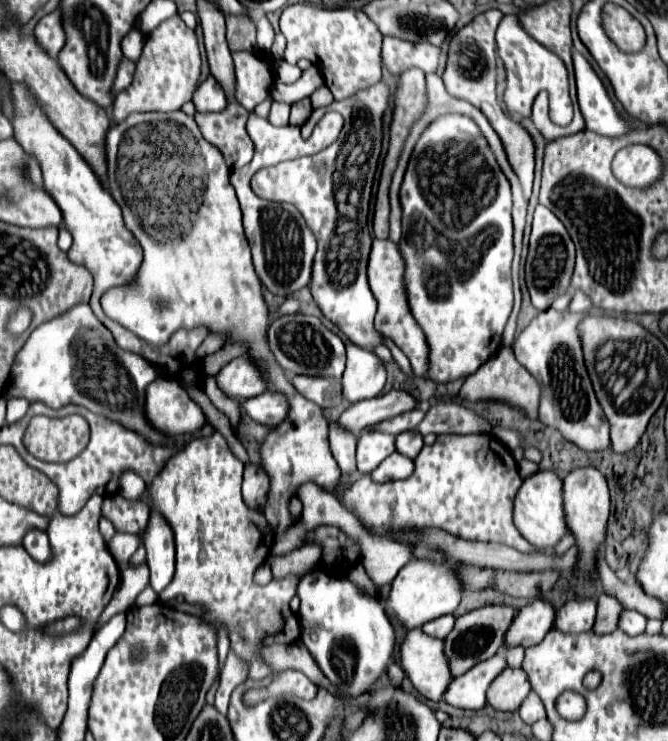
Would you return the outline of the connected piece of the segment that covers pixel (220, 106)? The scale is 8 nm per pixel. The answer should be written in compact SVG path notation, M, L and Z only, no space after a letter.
M211 76L199 84L195 96L193 96L193 104L197 108L197 112L223 112L227 108L227 100L225 94L221 92L221 86L217 82L211 80Z

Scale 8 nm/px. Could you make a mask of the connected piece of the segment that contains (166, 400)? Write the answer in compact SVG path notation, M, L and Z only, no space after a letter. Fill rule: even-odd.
M157 378L149 384L145 410L149 412L149 420L153 420L161 432L169 432L169 436L193 434L207 424L199 404L193 402L187 390L175 380Z

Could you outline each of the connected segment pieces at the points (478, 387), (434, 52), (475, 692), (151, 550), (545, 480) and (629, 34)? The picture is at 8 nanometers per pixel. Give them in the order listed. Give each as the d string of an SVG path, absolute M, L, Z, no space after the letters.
M499 348L475 374L467 376L461 392L463 398L467 400L483 400L483 398L491 398L491 400L503 400L509 402L513 406L523 408L531 418L537 418L537 406L539 406L539 384L537 380L533 380L533 376L529 376L529 372L515 360L515 354L511 348Z
M383 38L383 66L389 74L401 76L411 66L423 70L425 74L437 72L439 66L439 48L433 48L431 44L409 44L405 40L393 40Z
M501 650L497 656L491 656L489 660L475 664L469 672L457 676L445 694L445 702L455 708L483 708L487 704L487 688L505 668L507 660Z
M151 512L149 526L145 532L147 564L151 570L151 588L163 592L173 580L175 572L175 542L169 524L155 512Z
M537 472L529 480L525 480L517 492L517 500L513 506L515 506L513 520L519 532L531 546L539 550L555 548L565 534L571 534L567 528L567 518L563 508L563 482L555 472Z
M607 4L603 10L603 24L609 38L625 52L637 52L645 46L643 26L621 6Z

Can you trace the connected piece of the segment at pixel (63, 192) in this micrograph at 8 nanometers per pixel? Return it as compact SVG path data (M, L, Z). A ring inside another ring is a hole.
M11 84L11 98L13 98L15 138L25 148L25 152L33 154L41 164L45 188L49 188L49 194L53 196L53 200L57 200L57 206L63 212L65 228L73 236L73 246L69 248L69 260L87 266L89 272L93 274L95 290L89 306L93 314L103 322L103 326L109 328L109 318L103 314L99 300L105 294L105 290L115 286L129 286L133 282L143 262L141 246L137 244L135 236L129 234L127 226L123 224L121 208L105 190L97 174L91 170L85 158L81 158L79 152L61 134L55 132L49 120L45 120L45 114L41 114L37 102L29 96L29 92L25 92L25 88L17 88Z

